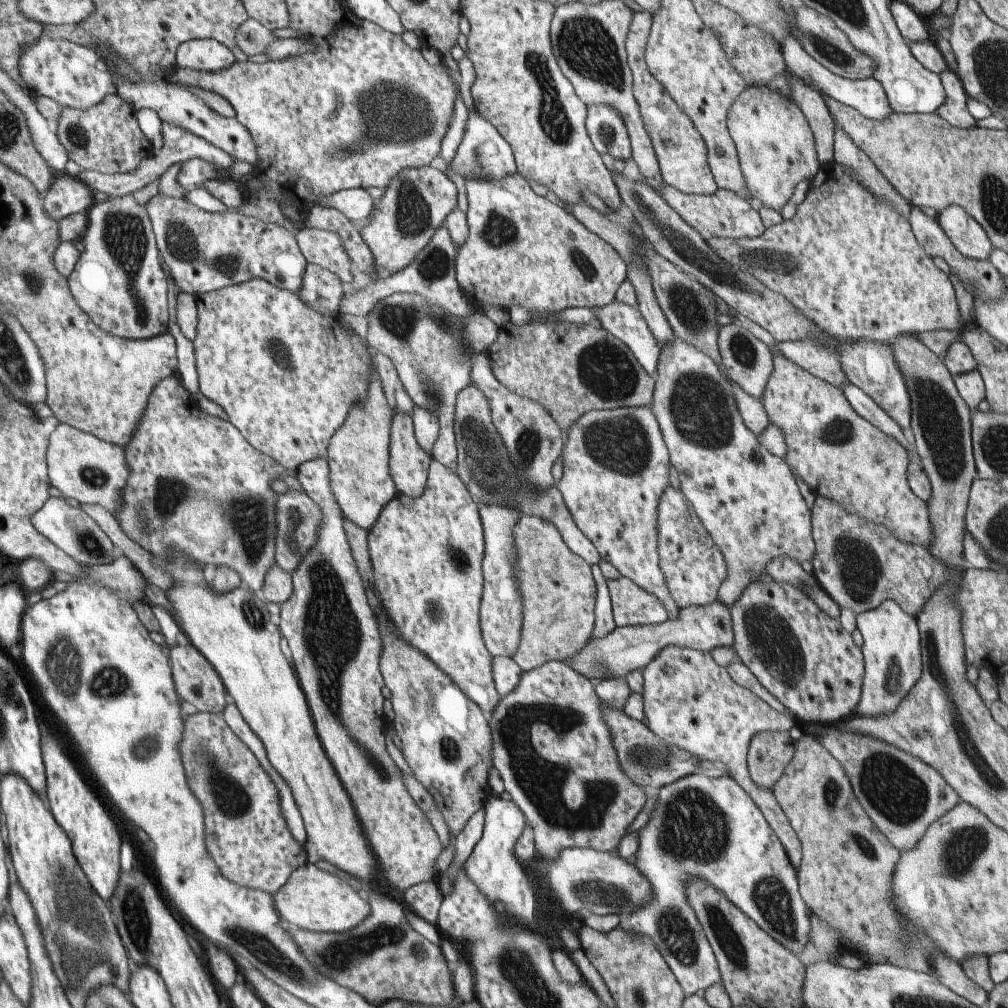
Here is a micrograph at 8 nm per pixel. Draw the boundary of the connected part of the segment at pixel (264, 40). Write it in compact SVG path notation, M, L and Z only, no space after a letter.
M249 17L237 26L235 33L237 48L247 56L265 54L265 45L275 39L273 32Z

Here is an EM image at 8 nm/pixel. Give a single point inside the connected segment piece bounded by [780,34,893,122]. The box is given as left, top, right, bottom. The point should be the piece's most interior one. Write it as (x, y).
(867, 96)

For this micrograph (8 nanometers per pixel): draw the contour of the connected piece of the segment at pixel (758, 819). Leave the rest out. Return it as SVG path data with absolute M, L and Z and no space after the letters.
M692 774L662 786L649 820L637 830L637 851L633 856L635 868L651 886L653 900L649 900L647 906L633 910L625 920L618 922L618 926L631 936L649 938L653 946L657 946L657 952L664 958L685 997L721 980L711 947L685 898L685 884L691 878L703 880L717 888L735 908L794 955L805 946L810 934L810 920L807 919L807 907L799 896L797 871L791 866L785 849L781 848L777 835L757 806L732 778Z

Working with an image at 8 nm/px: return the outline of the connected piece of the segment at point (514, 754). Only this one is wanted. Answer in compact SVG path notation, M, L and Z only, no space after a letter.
M549 660L537 668L523 671L517 688L511 690L507 696L501 697L501 702L497 704L497 708L487 718L487 726L489 726L491 738L493 738L491 762L493 762L493 766L501 778L505 792L509 794L510 799L525 817L526 824L532 828L535 856L540 856L541 860L547 862L557 860L558 854L565 848L590 848L596 851L615 853L620 839L627 834L626 829L645 804L646 797L643 789L639 788L637 784L629 782L629 778L623 774L623 770L619 766L617 754L615 754L615 748L611 742L611 734L609 734L605 720L603 720L603 714L601 714L601 701L593 688L594 683L577 674L573 668L569 668L567 661Z

